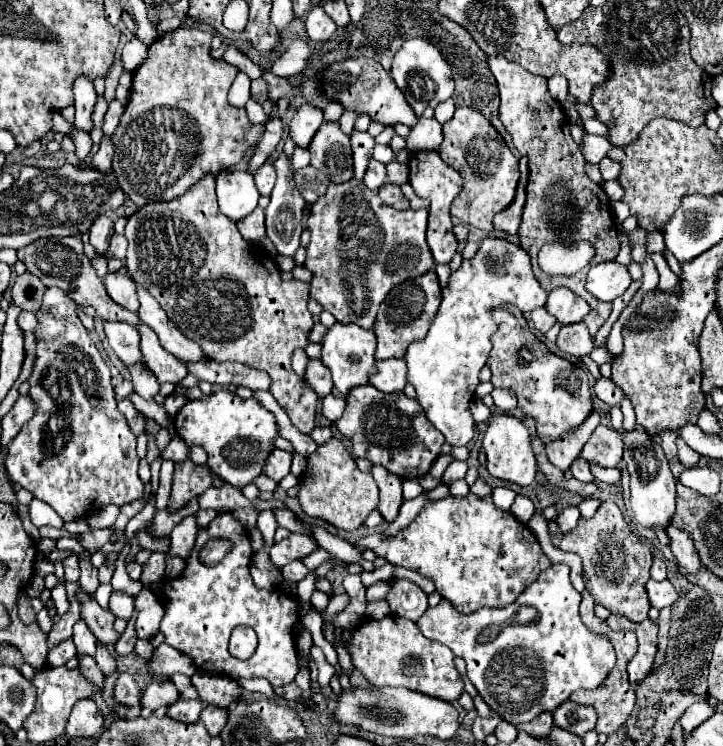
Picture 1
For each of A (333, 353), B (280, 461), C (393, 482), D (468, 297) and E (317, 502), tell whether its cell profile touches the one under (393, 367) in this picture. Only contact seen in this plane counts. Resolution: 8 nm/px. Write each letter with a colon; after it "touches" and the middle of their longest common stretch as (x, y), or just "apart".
A: touches (373, 372)
B: apart
C: apart
D: touches (406, 369)
E: apart

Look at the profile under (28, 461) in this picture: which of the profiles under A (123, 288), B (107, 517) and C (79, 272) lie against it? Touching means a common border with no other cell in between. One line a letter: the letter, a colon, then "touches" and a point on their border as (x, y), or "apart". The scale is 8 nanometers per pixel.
A: apart
B: touches (102, 507)
C: touches (64, 293)

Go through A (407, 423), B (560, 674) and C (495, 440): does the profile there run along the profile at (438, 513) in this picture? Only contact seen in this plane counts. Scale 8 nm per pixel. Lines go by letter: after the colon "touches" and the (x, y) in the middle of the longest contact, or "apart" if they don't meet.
A: apart
B: touches (495, 606)
C: apart

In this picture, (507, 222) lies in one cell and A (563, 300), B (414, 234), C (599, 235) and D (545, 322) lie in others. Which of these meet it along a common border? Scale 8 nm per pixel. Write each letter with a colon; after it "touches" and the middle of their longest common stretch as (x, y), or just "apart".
A: apart
B: apart
C: touches (525, 190)
D: apart

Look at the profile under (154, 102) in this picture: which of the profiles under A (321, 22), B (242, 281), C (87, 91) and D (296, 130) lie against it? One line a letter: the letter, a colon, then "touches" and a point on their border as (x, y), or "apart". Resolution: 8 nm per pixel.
A: apart
B: touches (179, 196)
C: apart
D: apart

